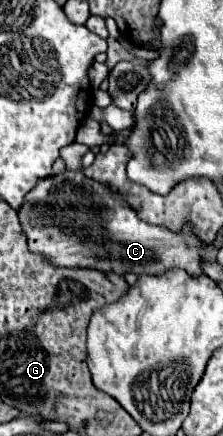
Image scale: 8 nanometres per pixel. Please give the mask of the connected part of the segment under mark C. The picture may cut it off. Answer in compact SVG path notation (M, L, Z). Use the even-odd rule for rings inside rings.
M64 170L56 176L46 176L36 182L36 186L24 196L24 204L18 208L20 226L26 234L28 250L40 254L52 266L62 268L92 268L112 274L134 272L138 276L150 274L160 276L172 268L184 268L190 276L202 276L202 252L206 244L192 232L192 224L184 222L182 230L170 230L166 226L154 226L140 220L138 210L132 208L126 196L112 190L108 184L100 184L80 170Z

